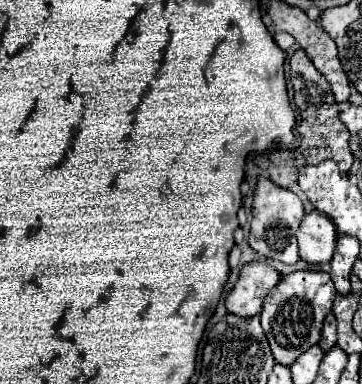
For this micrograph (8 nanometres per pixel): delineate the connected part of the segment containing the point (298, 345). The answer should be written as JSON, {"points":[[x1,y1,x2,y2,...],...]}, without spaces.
{"points":[[301,270,281,278,281,282,265,298,265,306,261,312,261,324,277,364,291,366,295,358,299,358,305,350,321,340,321,326,325,316,331,312,335,296,337,292,327,272]]}

